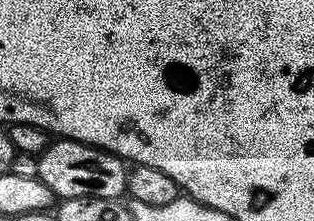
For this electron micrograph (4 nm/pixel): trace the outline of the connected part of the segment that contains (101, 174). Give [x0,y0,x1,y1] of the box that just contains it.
[38,137,128,199]

